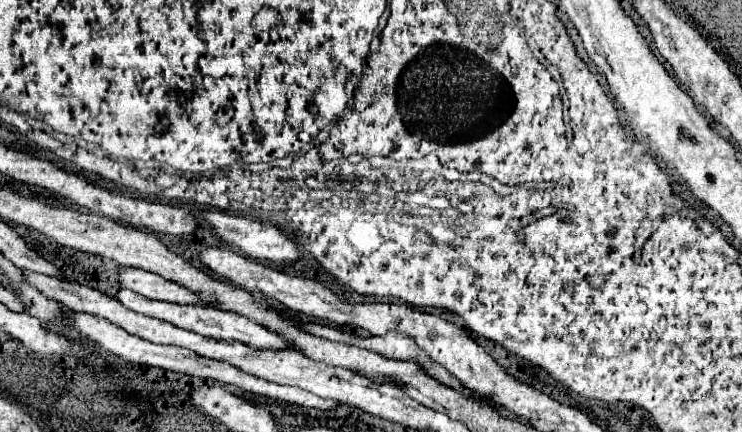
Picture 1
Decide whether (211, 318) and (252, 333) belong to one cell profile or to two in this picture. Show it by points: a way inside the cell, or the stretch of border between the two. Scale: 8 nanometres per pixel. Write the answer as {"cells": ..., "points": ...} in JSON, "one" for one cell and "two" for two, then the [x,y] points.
{"cells":"one","points":[[251,332]]}

